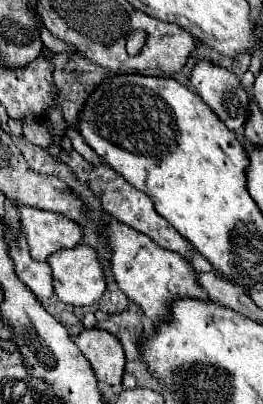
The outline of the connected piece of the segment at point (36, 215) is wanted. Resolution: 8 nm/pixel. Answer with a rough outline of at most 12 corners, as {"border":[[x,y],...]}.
{"border":[[20,206],[30,254],[46,260],[82,240],[62,214]]}

